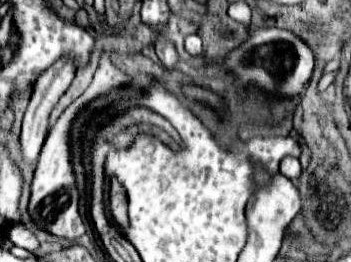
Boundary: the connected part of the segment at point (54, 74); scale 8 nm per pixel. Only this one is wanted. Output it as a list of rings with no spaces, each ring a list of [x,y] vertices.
[[[59,60],[59,64],[53,64],[51,68],[47,68],[47,72],[39,74],[39,80],[33,86],[33,96],[31,96],[29,106],[25,110],[23,130],[21,130],[21,152],[23,152],[23,158],[27,162],[35,162],[39,158],[43,140],[47,138],[47,132],[49,132],[51,110],[55,108],[59,98],[67,92],[67,88],[71,86],[73,78],[75,78],[75,64],[71,64],[71,60]]]

